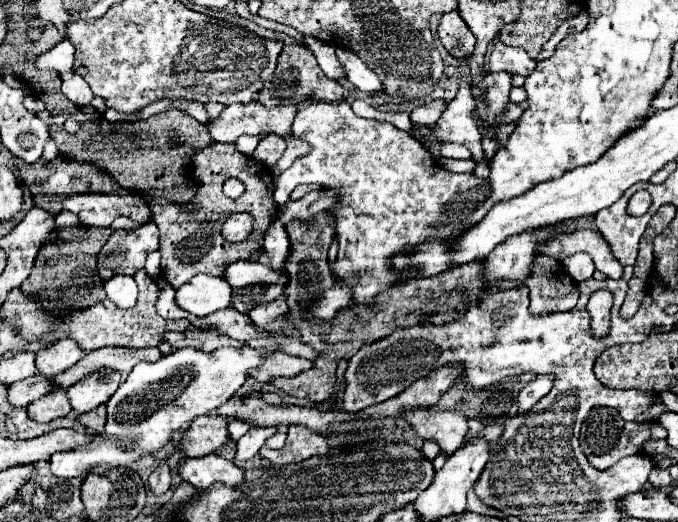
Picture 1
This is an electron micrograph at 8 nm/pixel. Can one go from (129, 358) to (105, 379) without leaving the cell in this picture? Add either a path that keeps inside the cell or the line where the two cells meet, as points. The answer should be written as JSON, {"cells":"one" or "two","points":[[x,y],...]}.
{"cells":"two","points":[[65,389],[68,389],[80,380],[84,380],[86,376],[103,369],[116,371],[123,379]]}

